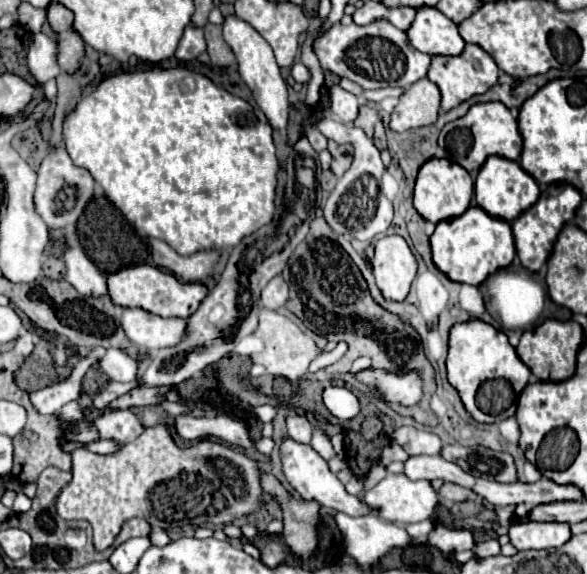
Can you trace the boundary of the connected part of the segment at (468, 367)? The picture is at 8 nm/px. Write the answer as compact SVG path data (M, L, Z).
M469 320L469 322L455 324L449 332L447 374L449 374L451 386L459 392L467 412L471 412L471 416L477 422L487 422L487 414L477 410L477 404L475 404L475 394L477 394L479 384L483 380L491 380L491 378L505 378L511 382L511 386L519 394L527 386L531 370L519 360L515 348L509 344L507 336L501 330L493 328L491 324L487 324L483 320Z

